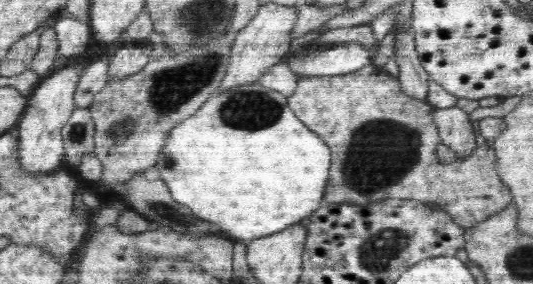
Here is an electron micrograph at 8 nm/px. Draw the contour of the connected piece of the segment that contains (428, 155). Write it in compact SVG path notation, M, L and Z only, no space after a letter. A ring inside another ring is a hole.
M373 64L363 67L359 71L355 71L353 74L337 75L337 76L305 76L298 78L297 87L295 91L288 96L288 106L293 110L293 113L303 124L317 135L321 136L321 139L325 141L325 144L329 146L331 154L331 169L329 171L329 177L327 181L327 187L325 187L325 195L321 205L330 203L347 203L357 205L368 205L369 203L381 201L383 199L413 199L415 201L421 201L423 204L440 206L442 211L447 212L453 216L453 221L463 227L464 229L472 227L475 223L481 223L485 219L489 219L491 215L503 211L505 207L509 207L513 203L512 193L509 187L507 187L498 176L495 169L496 153L495 149L490 146L490 143L484 146L477 146L475 151L471 155L465 155L465 158L457 158L455 162L445 164L440 163L437 158L437 144L440 143L440 137L437 135L429 135L429 131L432 132L434 127L434 119L432 113L435 108L427 101L419 100L413 96L407 96L403 90L401 90L400 81L395 76L392 76L384 69L378 68Z

